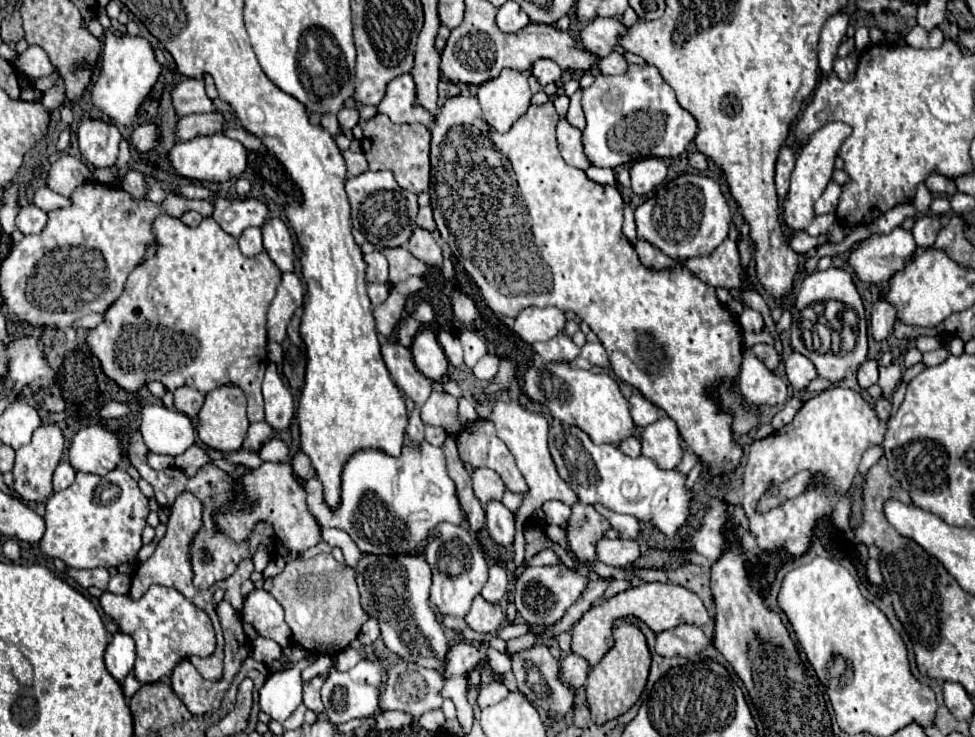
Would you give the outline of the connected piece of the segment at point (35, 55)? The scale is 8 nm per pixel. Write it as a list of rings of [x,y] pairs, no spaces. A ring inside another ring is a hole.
[[[31,45],[25,53],[21,53],[15,61],[19,73],[27,75],[27,77],[47,77],[53,75],[53,67],[51,61],[47,59],[47,53],[41,47]]]

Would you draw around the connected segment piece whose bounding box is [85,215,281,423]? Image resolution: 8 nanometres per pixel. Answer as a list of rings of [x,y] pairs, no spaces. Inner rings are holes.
[[[161,215],[153,223],[157,249],[147,253],[147,259],[129,275],[121,297],[107,309],[103,323],[85,337],[87,351],[99,359],[103,373],[127,393],[137,393],[145,383],[159,381],[167,391],[181,385],[193,387],[203,395],[221,385],[239,387],[249,403],[249,421],[265,421],[261,383],[267,367],[267,309],[281,281],[281,271],[267,259],[267,253],[245,257],[239,251],[237,239],[227,235],[213,219],[203,219],[197,227],[187,227],[179,219]],[[173,331],[193,339],[163,339]]]

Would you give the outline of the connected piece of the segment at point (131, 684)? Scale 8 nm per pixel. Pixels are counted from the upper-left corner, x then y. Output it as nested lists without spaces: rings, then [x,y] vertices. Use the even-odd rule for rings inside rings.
[[[131,673],[127,679],[125,679],[125,683],[121,685],[123,687],[123,695],[125,695],[125,699],[129,701],[137,691],[139,691],[139,687],[141,687],[141,683],[135,679],[135,675]]]

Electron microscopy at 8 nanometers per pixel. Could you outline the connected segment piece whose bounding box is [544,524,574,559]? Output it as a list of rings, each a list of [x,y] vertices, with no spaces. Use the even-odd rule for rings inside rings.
[[[548,524],[548,525],[545,525],[544,532],[548,536],[548,538],[550,538],[552,541],[558,543],[562,548],[564,548],[567,551],[568,555],[572,559],[574,559],[574,554],[569,549],[569,545],[566,540],[566,536],[565,536],[563,529],[561,529],[560,527],[558,527],[556,525]]]

